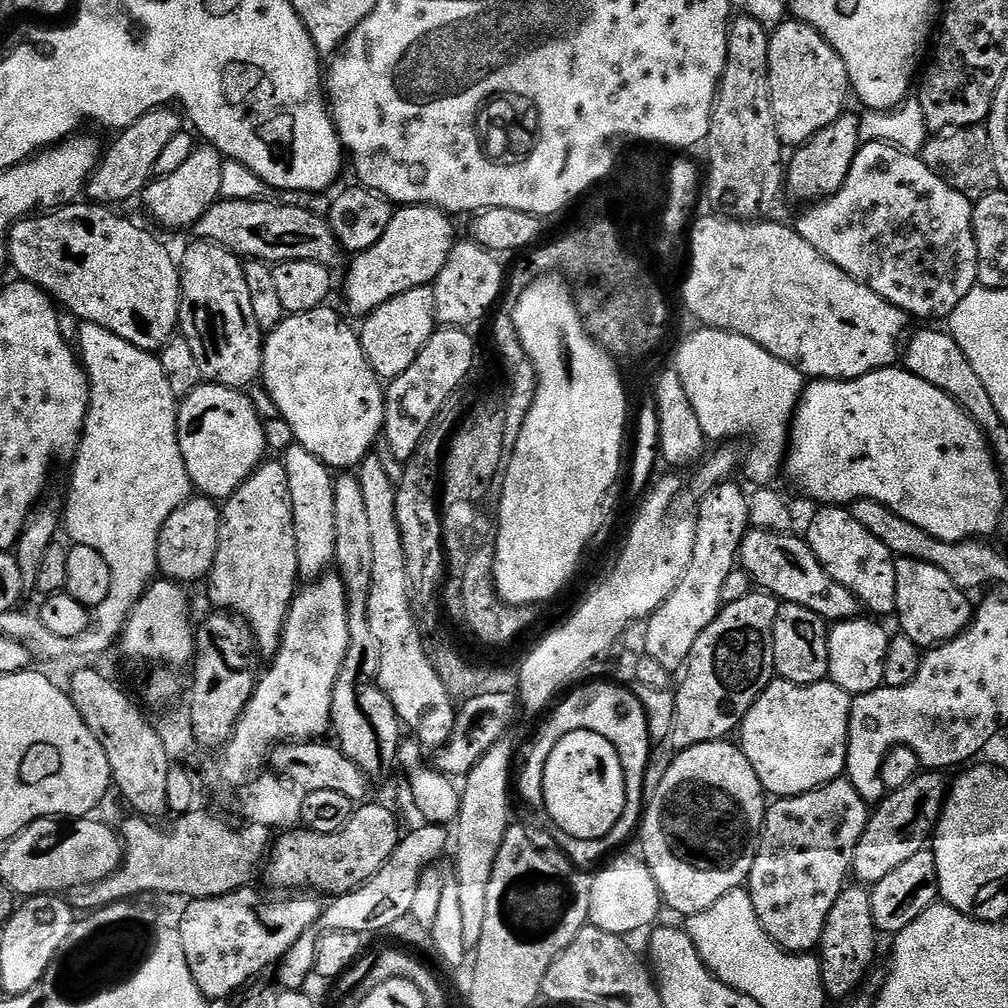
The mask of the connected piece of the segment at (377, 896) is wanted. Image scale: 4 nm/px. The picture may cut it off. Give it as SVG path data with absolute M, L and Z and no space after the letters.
M425 822L420 826L421 828L414 829L409 836L407 833L401 839L400 845L394 850L386 866L382 866L382 870L374 874L374 878L370 878L352 892L335 897L331 901L333 904L329 903L325 907L318 925L321 933L346 930L365 934L371 932L384 934L398 918L405 918L411 913L414 906L414 890L418 890L418 878L427 868L433 867L437 863L436 859L450 848L450 832L447 827Z

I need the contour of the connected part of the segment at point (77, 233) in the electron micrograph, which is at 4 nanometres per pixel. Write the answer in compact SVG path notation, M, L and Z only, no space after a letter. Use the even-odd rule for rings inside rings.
M73 202L70 204L63 205L55 210L45 211L43 214L45 216L40 216L41 214L32 214L23 220L16 221L15 224L12 225L8 230L8 263L10 265L11 271L16 271L15 275L19 277L19 279L27 280L29 284L33 284L34 286L38 286L43 292L48 293L49 296L52 297L53 301L61 309L69 308L70 311L73 312L74 315L77 316L77 321L86 322L86 323L96 323L98 326L105 327L106 330L112 331L114 334L118 335L120 338L125 339L126 342L132 343L134 346L138 346L144 352L151 352L153 354L159 353L160 349L164 347L165 344L168 343L169 340L172 339L173 336L177 335L178 325L180 322L180 270L177 264L177 261L172 260L172 256L167 252L166 249L163 248L162 245L159 244L158 241L155 240L154 237L151 236L150 233L147 232L144 228L139 228L136 224L131 224L130 221L127 220L124 216L119 216L118 211L113 210L111 207L105 206L103 204L94 204L91 202Z

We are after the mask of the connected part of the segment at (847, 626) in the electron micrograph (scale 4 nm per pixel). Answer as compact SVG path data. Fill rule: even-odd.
M872 618L860 619L842 620L828 628L827 679L853 698L873 692L883 685L886 650L890 639L890 632L880 625L883 623Z

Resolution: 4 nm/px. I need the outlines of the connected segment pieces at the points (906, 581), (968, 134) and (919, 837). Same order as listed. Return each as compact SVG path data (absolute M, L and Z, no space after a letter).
M896 560L896 611L895 619L900 619L899 631L910 642L927 650L952 640L964 631L972 621L974 604L968 601L969 593L960 589L938 566L923 564L922 561Z
M987 127L947 128L929 135L924 143L922 159L927 168L934 170L938 178L942 178L942 182L946 182L973 202L1000 188Z
M924 770L910 781L902 790L888 792L875 805L868 817L868 825L864 828L862 838L854 850L851 875L856 876L861 885L871 886L886 878L902 862L918 854L918 850L929 847L936 831L936 821L940 818L940 810L944 806L944 797L948 795L950 780L943 771Z

